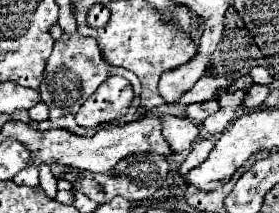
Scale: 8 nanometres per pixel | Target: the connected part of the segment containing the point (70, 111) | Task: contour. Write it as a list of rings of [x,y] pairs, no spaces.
[[[62,35],[54,43],[54,51],[52,51],[48,63],[46,63],[46,69],[44,69],[44,75],[42,75],[42,85],[40,85],[40,97],[42,97],[42,101],[50,109],[52,125],[68,129],[72,133],[92,135],[94,129],[78,127],[78,123],[74,121],[74,115],[78,113],[78,107],[94,93],[94,89],[110,75],[126,77],[132,83],[134,93],[140,95],[140,81],[138,81],[138,77],[132,71],[124,69],[124,67],[114,67],[114,65],[106,63],[104,55],[98,49],[98,43],[94,39],[86,39],[82,35],[70,35],[70,37]]]

